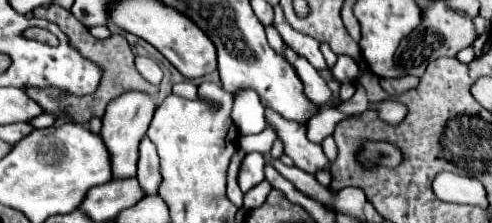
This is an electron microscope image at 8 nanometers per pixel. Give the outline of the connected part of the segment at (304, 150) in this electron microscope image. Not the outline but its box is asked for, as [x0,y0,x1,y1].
[266,109,330,175]

